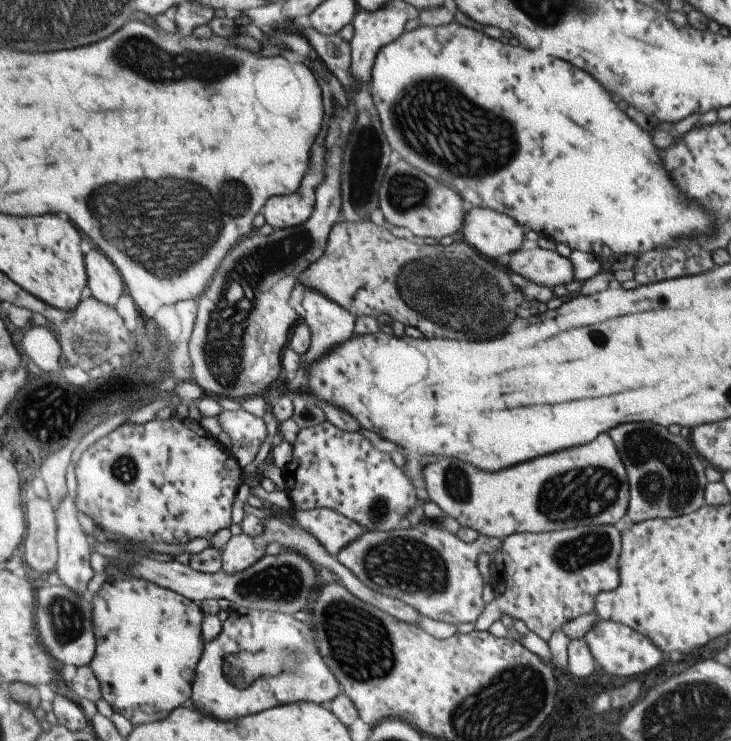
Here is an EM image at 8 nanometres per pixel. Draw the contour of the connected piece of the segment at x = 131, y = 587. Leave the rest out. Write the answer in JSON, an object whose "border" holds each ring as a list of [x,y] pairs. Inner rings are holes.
{"border":[[[108,578],[92,597],[97,650],[90,667],[101,683],[102,698],[114,713],[123,714],[134,725],[165,720],[191,698],[191,686],[198,673],[199,660],[206,649],[206,639],[201,634],[201,622],[205,614],[190,598],[143,578]]]}

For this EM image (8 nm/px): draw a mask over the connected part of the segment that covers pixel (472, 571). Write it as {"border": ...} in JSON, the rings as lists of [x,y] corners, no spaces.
{"border":[[[428,520],[404,530],[397,527],[391,532],[366,531],[361,538],[347,545],[336,557],[369,588],[378,593],[399,598],[433,620],[457,625],[462,622],[473,623],[483,614],[487,606],[486,600],[483,599],[485,580],[477,568],[477,556],[486,552],[491,558],[499,558],[502,544],[503,540],[499,538],[483,535],[472,543],[463,542],[459,536],[446,530],[439,521]]]}

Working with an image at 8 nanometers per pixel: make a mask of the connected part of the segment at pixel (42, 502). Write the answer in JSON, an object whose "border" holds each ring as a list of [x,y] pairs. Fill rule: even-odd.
{"border":[[[35,497],[27,503],[27,538],[24,540],[24,558],[26,568],[32,572],[41,572],[43,577],[53,573],[59,562],[59,522],[55,507],[49,499]]]}

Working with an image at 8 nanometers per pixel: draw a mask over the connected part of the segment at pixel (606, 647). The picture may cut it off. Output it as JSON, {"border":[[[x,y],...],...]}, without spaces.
{"border":[[[597,620],[586,636],[587,644],[591,648],[592,660],[601,667],[603,672],[611,676],[623,676],[623,678],[639,677],[643,672],[655,668],[659,660],[665,658],[664,654],[654,643],[646,637],[639,634],[639,631],[633,630],[626,624],[618,622]]]}

